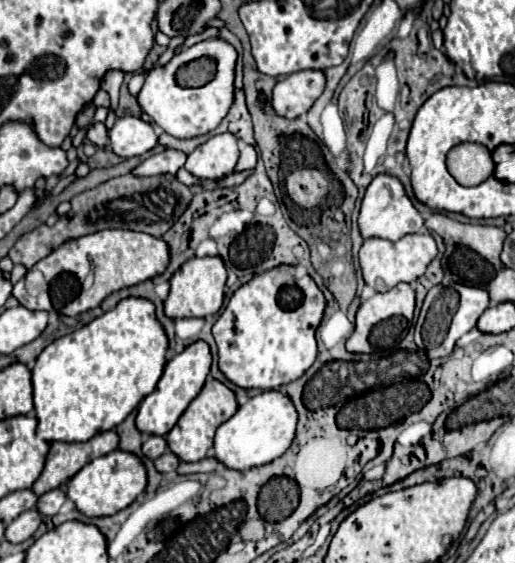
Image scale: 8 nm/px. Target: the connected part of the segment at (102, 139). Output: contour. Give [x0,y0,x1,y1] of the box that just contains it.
[88,123,108,149]

